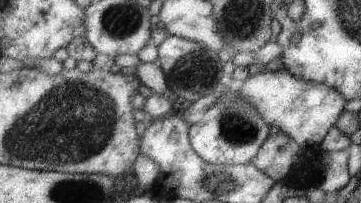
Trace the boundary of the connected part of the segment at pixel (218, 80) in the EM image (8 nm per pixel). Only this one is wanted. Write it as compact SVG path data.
M172 35L164 39L159 46L157 64L165 71L166 81L176 97L190 103L218 90L227 80L226 74L222 71L224 63L213 49L183 37Z

